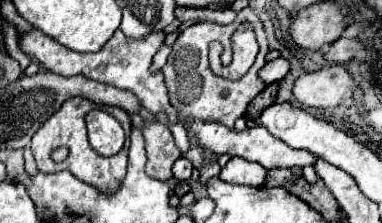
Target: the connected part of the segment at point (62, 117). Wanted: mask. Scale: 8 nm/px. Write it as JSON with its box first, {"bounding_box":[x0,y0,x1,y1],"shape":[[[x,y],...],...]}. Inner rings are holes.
{"bounding_box":[31,98,131,194],"shape":[[[69,98],[63,102],[63,106],[35,132],[35,136],[31,138],[31,150],[33,150],[33,156],[35,156],[35,162],[37,162],[37,168],[41,172],[61,172],[61,170],[69,170],[75,178],[79,178],[81,182],[97,188],[99,192],[103,194],[113,194],[123,178],[125,178],[125,172],[127,172],[127,156],[129,156],[129,140],[125,142],[125,146],[121,148],[119,154],[115,156],[101,156],[97,154],[91,146],[89,146],[89,140],[87,140],[87,128],[85,128],[85,116],[89,110],[93,108],[103,108],[105,112],[109,112],[111,116],[115,116],[119,120],[119,124],[123,126],[125,130],[125,136],[129,136],[129,130],[131,130],[131,122],[127,124],[127,112],[123,112],[121,108],[113,108],[113,106],[97,106],[89,100],[83,100],[83,98]],[[57,146],[67,146],[69,148],[69,156],[65,162],[61,164],[53,164],[49,154],[53,148]]]}

